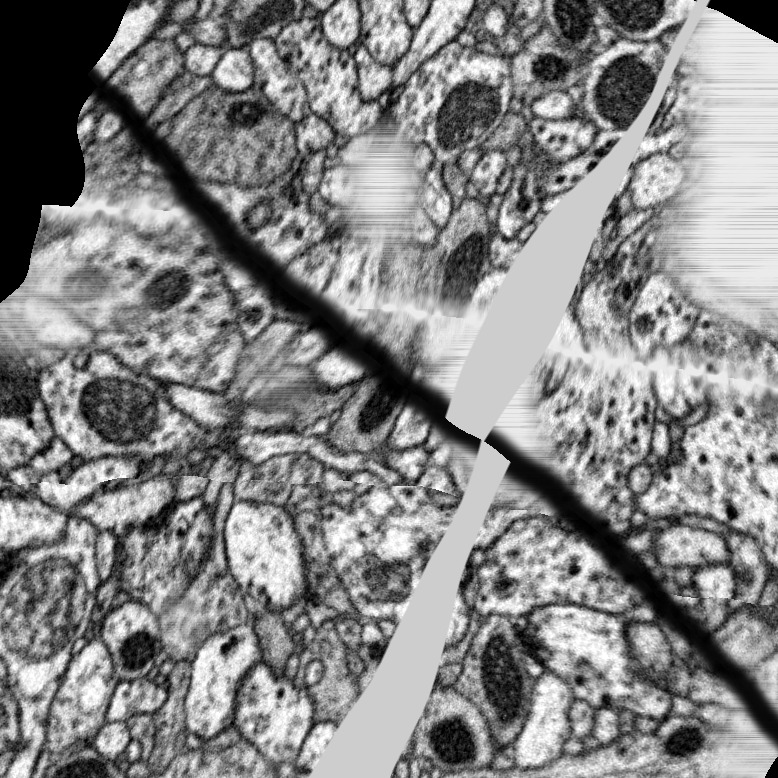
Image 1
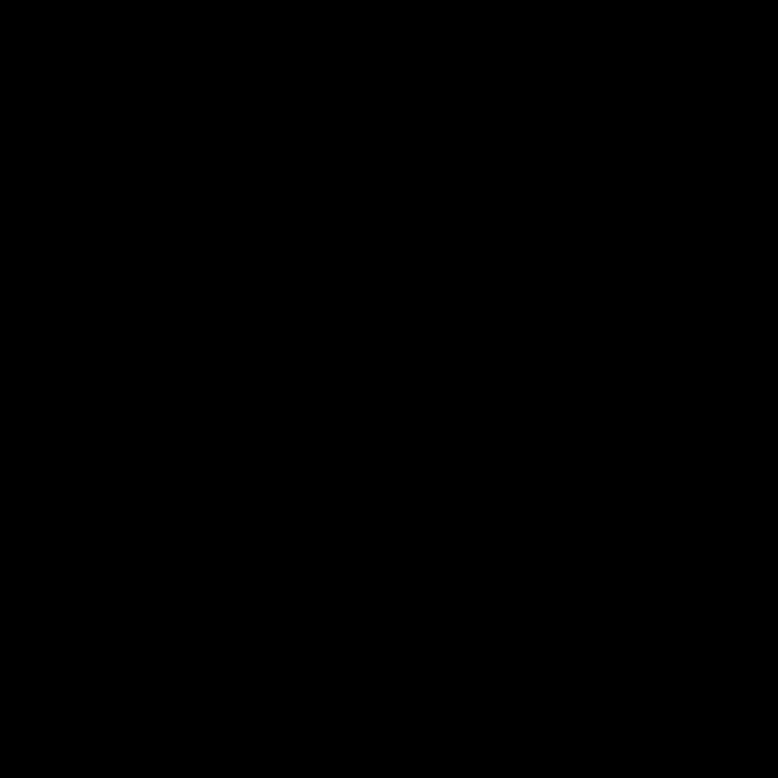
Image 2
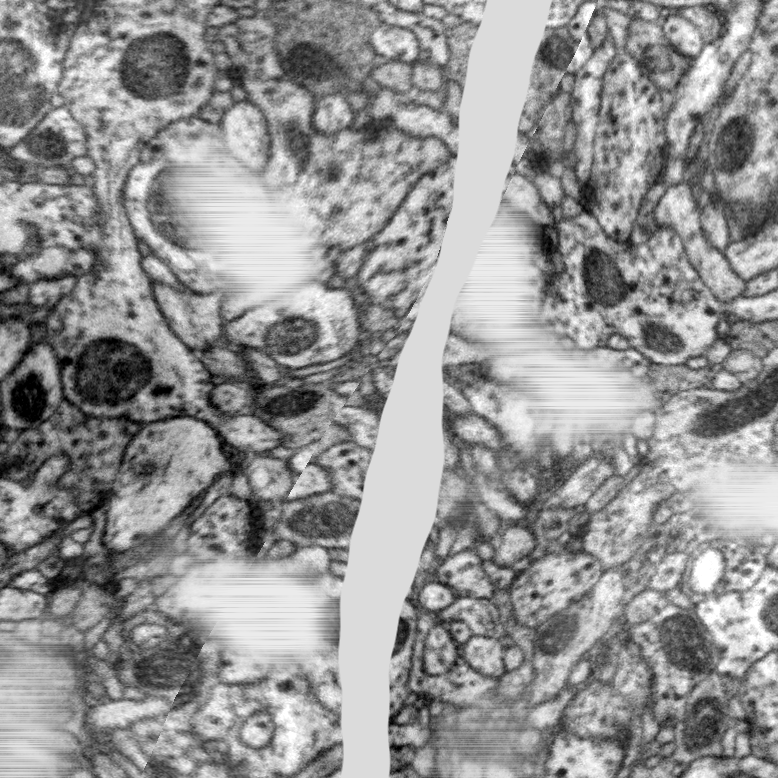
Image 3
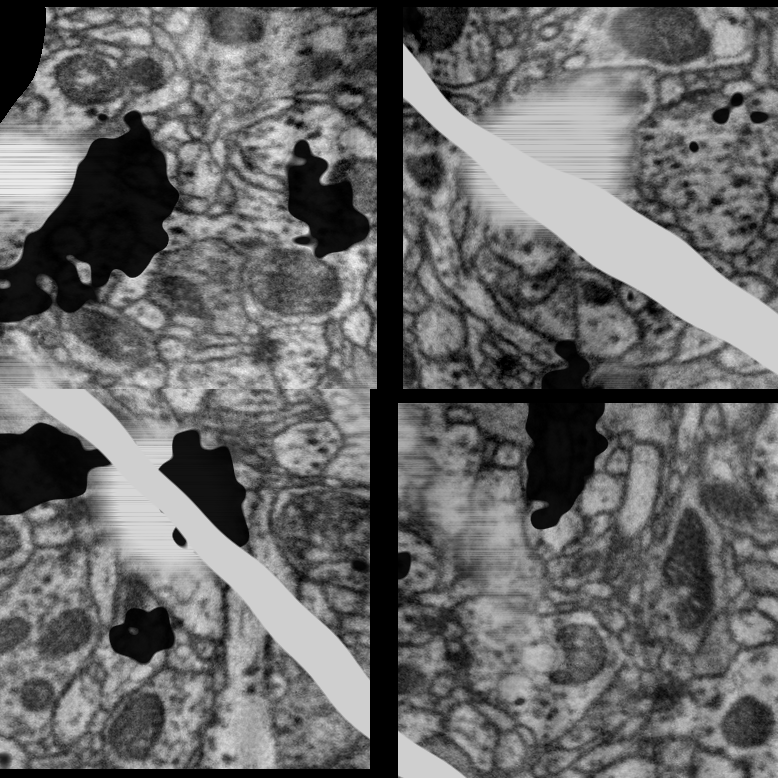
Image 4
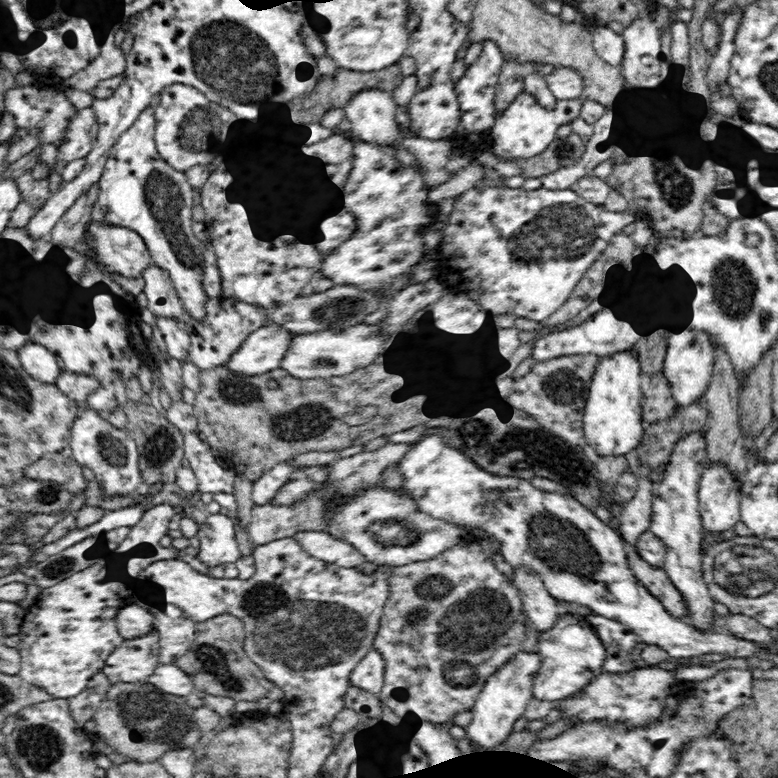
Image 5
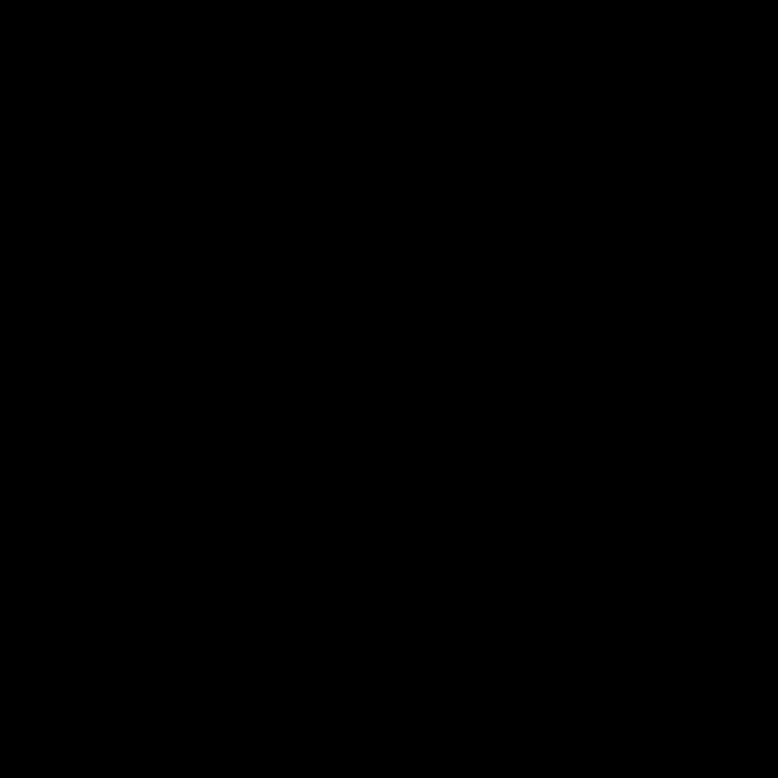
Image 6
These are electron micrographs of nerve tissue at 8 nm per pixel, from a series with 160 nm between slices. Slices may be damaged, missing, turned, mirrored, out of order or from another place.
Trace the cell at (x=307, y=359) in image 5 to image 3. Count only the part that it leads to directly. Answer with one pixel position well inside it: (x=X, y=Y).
(x=138, y=63)

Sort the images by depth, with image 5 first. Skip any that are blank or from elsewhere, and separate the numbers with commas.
5, 4, 1, 3

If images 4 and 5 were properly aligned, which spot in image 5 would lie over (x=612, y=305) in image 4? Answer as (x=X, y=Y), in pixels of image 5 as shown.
(x=203, y=285)

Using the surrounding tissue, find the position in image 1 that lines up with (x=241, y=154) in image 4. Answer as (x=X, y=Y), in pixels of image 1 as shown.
(x=358, y=240)

